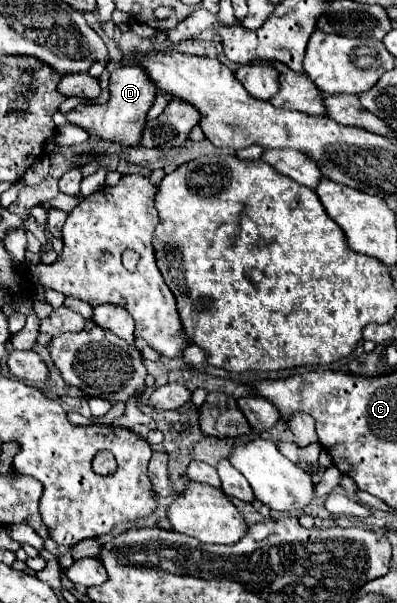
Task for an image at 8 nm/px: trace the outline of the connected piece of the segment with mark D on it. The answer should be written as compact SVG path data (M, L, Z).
M126 66L126 68L116 68L110 74L110 98L104 104L92 106L92 108L74 108L66 114L70 124L76 124L92 138L102 138L102 140L112 140L122 146L136 146L142 128L146 124L146 112L154 104L154 80L140 68L140 66Z

